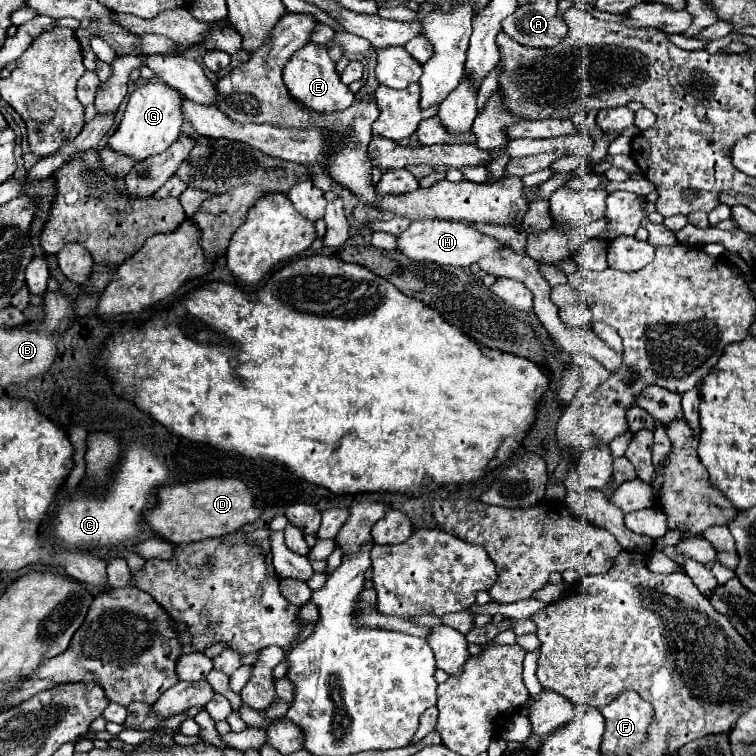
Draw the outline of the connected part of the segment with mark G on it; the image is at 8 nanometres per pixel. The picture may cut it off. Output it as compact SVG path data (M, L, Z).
M151 80L149 84L139 86L129 98L117 132L109 138L109 148L133 156L135 160L145 160L147 156L167 150L181 132L183 108L179 108L179 104L183 104L183 94L175 92L169 84Z

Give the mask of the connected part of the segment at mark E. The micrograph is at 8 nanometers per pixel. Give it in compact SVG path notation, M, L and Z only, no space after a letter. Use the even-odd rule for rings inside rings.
M307 42L303 48L293 52L293 56L283 68L283 82L295 100L303 102L307 108L317 112L345 110L355 102L355 94L341 82L337 74L337 64L329 56L329 50L315 42Z

